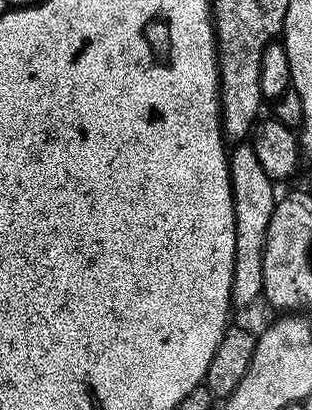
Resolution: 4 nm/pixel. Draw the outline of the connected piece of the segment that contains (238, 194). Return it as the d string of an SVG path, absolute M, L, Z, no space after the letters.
M239 144L234 149L229 154L235 208L235 279L231 285L231 301L239 307L260 301L263 293L263 249L267 243L269 220L275 211L277 186L265 168L261 168L254 145Z

